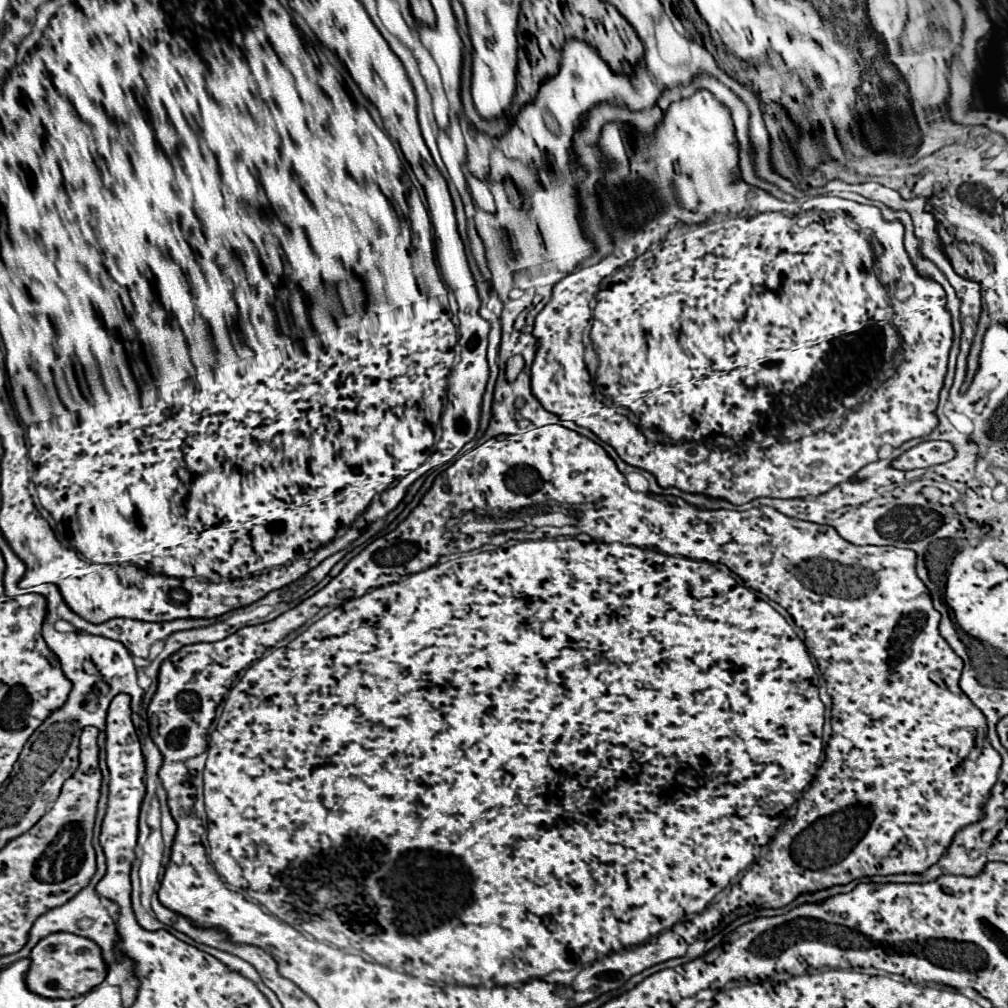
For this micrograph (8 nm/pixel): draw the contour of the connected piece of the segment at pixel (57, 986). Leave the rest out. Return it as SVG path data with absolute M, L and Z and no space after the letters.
M52 933L40 939L30 951L30 969L26 973L26 987L48 999L72 999L88 993L92 987L100 985L106 977L106 965L102 961L100 947L74 933Z

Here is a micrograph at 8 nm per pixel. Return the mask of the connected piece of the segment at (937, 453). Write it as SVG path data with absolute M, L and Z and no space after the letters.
M924 441L908 451L904 451L900 457L896 457L890 465L902 471L918 469L918 467L932 467L938 463L946 463L954 457L954 449L946 441Z

